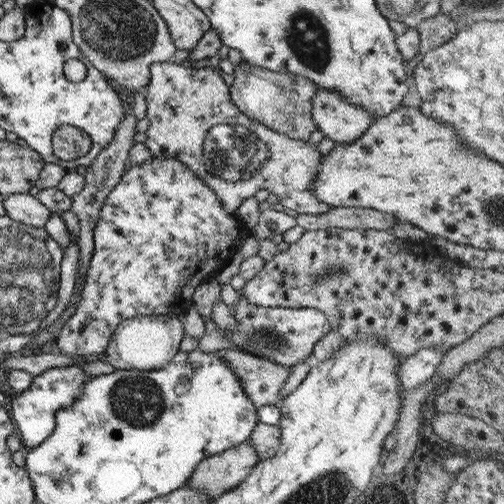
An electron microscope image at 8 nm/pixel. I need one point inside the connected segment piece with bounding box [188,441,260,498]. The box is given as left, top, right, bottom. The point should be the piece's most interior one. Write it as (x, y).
(217, 474)

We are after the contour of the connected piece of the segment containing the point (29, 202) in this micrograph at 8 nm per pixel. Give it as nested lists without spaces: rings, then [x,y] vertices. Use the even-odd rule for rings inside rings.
[[[30,193],[10,194],[5,196],[3,203],[6,215],[12,220],[36,228],[45,228],[46,222],[53,215],[49,208],[46,208],[38,198]]]

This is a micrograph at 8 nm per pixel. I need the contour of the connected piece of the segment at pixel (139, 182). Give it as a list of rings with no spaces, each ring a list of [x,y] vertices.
[[[154,157],[137,166],[133,165],[123,172],[120,182],[107,194],[105,203],[99,212],[99,219],[94,227],[94,250],[87,266],[87,275],[80,300],[77,302],[75,313],[63,324],[56,338],[56,351],[65,359],[70,356],[84,356],[92,359],[102,356],[112,338],[116,327],[123,321],[138,315],[173,315],[177,316],[183,309],[193,304],[192,295],[198,286],[206,282],[210,277],[216,276],[216,272],[231,258],[236,250],[241,249],[245,239],[251,235],[251,230],[242,225],[236,216],[236,212],[229,213],[217,197],[217,194],[186,164],[174,158],[156,160]]]

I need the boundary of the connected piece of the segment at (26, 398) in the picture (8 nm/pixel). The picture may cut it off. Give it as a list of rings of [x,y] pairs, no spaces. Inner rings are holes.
[[[63,365],[34,377],[32,385],[16,395],[10,404],[10,410],[12,418],[14,418],[14,425],[18,428],[24,445],[34,449],[52,435],[56,429],[56,413],[74,405],[74,401],[80,397],[82,387],[89,378],[91,377],[86,376],[82,368],[74,365]]]

